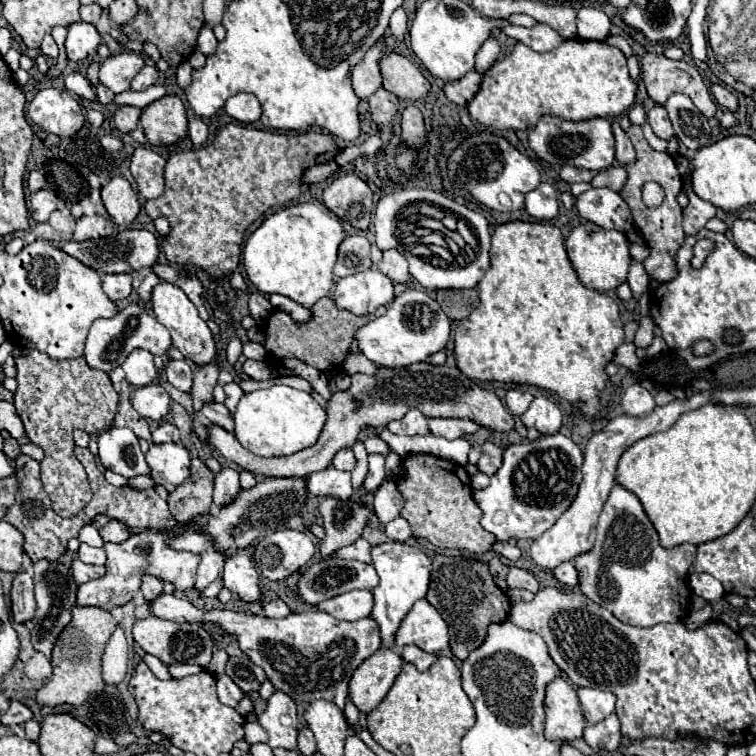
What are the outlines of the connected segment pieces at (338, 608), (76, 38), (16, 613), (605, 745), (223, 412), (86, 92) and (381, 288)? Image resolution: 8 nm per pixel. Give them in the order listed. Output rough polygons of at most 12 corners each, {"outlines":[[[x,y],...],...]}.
{"outlines":[[[348,591],[318,609],[342,621],[370,615],[372,593]],[[94,25],[68,27],[64,43],[72,63],[92,59],[100,45]],[[16,573],[10,601],[12,617],[24,623],[34,617],[34,581]],[[616,713],[584,729],[598,751],[616,751],[622,741]],[[222,403],[200,411],[210,423],[232,431],[232,415]],[[80,73],[66,75],[66,89],[88,101],[96,101],[94,89]],[[378,269],[342,277],[334,305],[366,315],[394,299]]]}

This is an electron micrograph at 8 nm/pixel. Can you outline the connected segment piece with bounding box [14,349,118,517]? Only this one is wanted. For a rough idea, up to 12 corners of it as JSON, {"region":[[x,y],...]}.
{"region":[[14,349],[14,407],[46,451],[52,509],[92,499],[72,433],[108,431],[118,393],[84,357]]}

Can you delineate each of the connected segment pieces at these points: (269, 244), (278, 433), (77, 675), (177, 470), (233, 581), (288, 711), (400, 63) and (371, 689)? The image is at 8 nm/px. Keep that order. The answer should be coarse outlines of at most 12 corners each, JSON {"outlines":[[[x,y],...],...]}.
{"outlines":[[[314,203],[248,237],[246,277],[310,309],[346,233]],[[306,391],[244,393],[234,435],[254,455],[312,447],[326,411]],[[74,607],[52,651],[38,705],[84,705],[100,693],[116,629],[98,607]],[[152,443],[148,465],[162,487],[188,479],[190,455],[180,443]],[[242,551],[226,557],[224,587],[248,603],[262,599],[256,567]],[[274,691],[256,719],[270,747],[296,749],[298,715]],[[404,55],[380,57],[384,89],[422,99],[428,79]],[[380,649],[352,675],[348,697],[370,713],[390,691],[400,655]]]}

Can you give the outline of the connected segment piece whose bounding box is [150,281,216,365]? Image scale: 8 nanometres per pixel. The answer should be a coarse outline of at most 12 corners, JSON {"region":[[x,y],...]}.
{"region":[[172,283],[152,289],[150,309],[172,345],[194,363],[216,361],[198,309]]}

